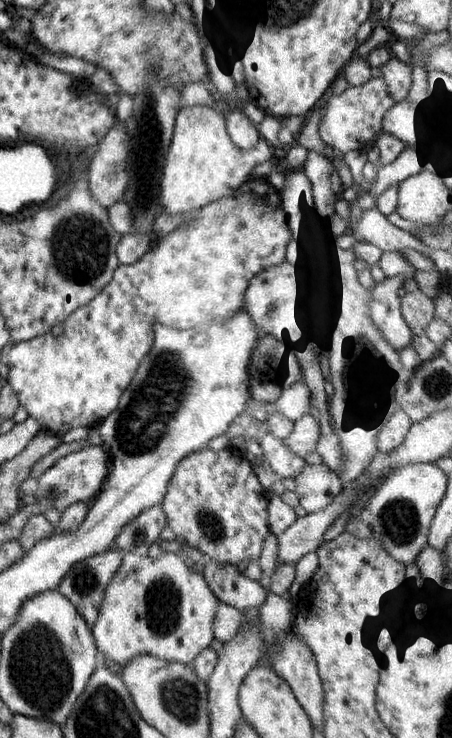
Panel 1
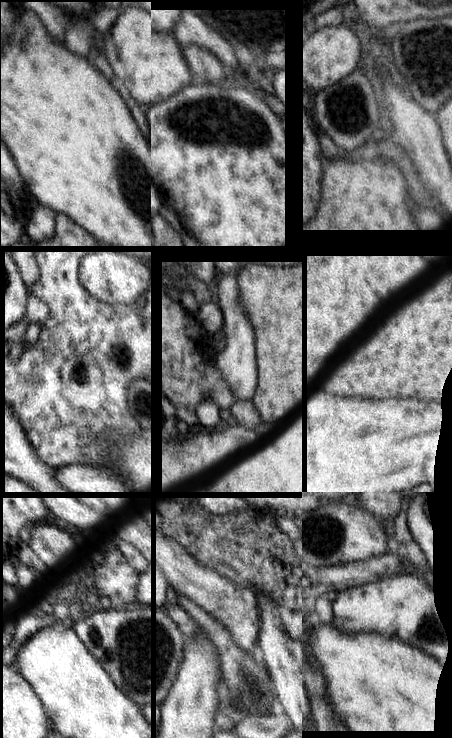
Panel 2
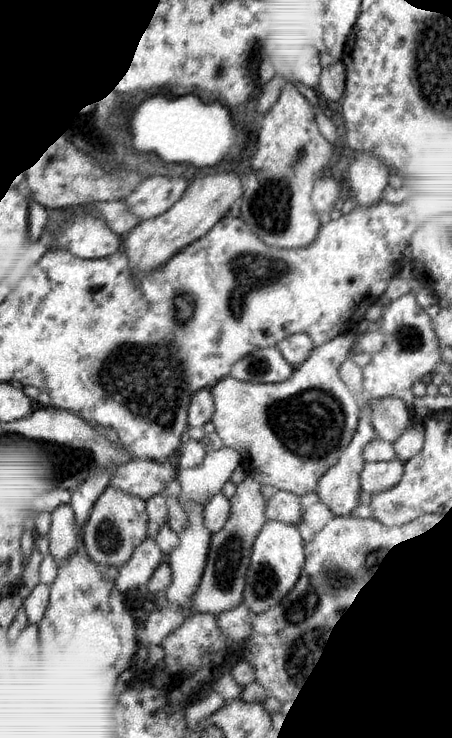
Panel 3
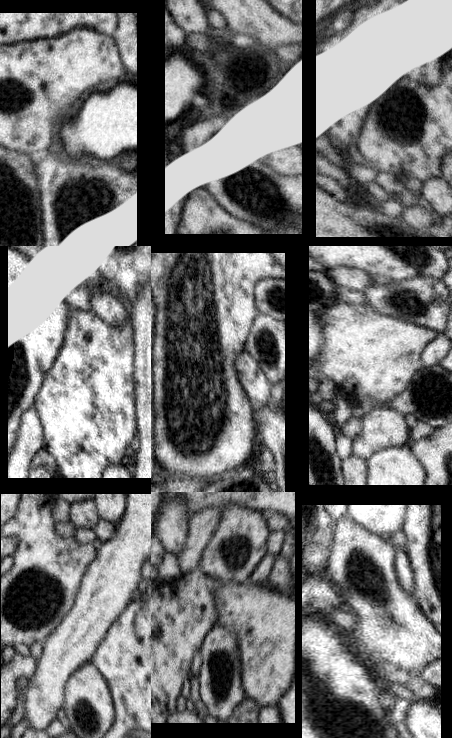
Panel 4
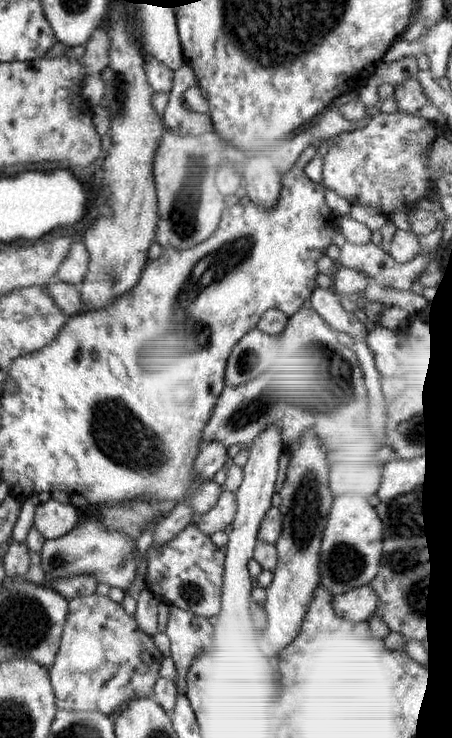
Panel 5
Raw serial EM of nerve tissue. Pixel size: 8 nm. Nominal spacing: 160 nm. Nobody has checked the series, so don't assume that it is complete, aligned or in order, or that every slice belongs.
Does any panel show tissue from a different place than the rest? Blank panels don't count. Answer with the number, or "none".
2

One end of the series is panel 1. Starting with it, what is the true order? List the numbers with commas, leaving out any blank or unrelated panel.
1, 5, 3, 4

